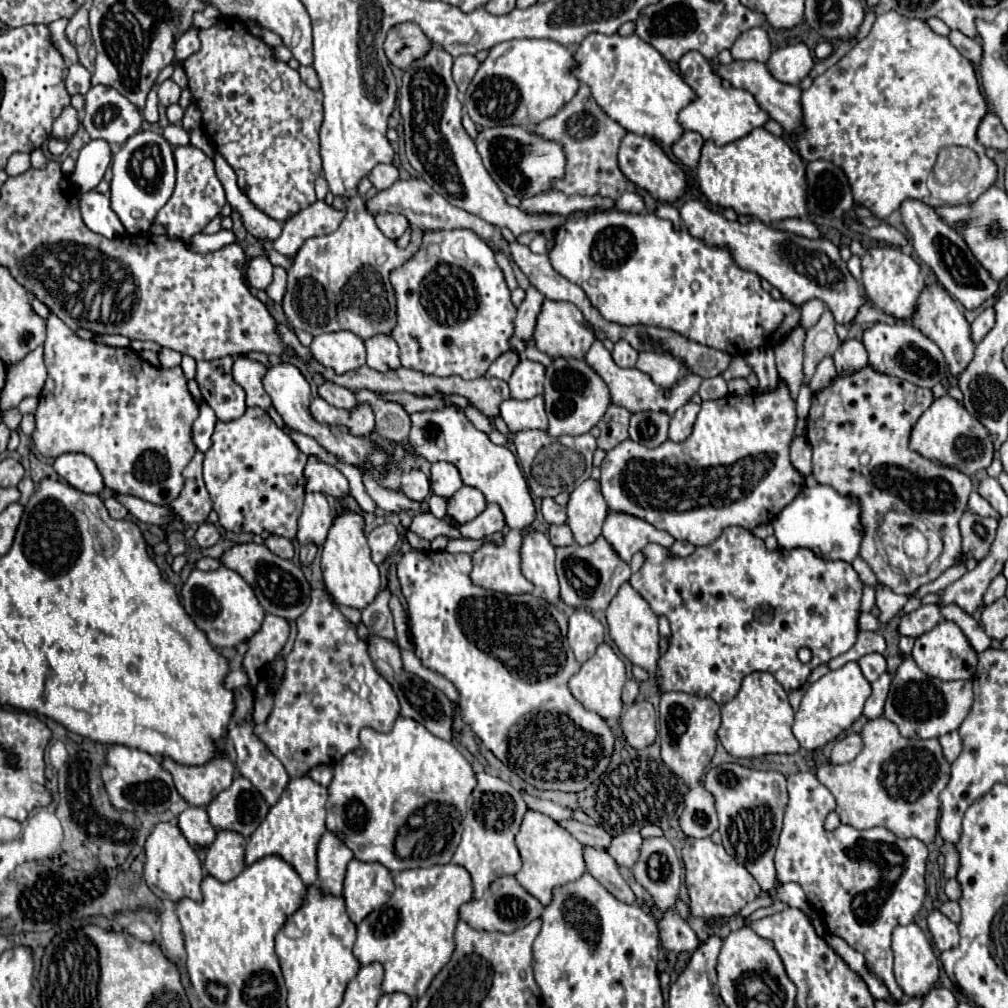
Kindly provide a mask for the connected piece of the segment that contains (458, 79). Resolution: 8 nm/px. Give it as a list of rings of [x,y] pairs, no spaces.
[[[458,56],[454,60],[454,82],[460,92],[466,92],[478,66],[480,66],[480,62],[476,60],[476,56]]]

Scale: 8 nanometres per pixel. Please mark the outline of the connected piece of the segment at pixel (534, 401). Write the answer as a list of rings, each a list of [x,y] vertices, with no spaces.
[[[534,396],[530,400],[508,398],[500,404],[500,416],[508,424],[510,432],[546,430],[548,428],[548,418],[544,412],[542,396]]]

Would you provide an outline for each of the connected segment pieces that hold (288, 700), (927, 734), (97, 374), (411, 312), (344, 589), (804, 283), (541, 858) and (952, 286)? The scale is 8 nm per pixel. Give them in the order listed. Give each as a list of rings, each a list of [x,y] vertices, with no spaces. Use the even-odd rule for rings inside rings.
[[[312,588],[310,606],[296,620],[296,624],[298,624],[298,636],[296,636],[292,652],[286,656],[286,672],[284,672],[282,684],[274,696],[274,710],[264,724],[256,726],[256,734],[268,746],[268,750],[284,764],[290,778],[304,776],[310,768],[314,768],[318,764],[336,764],[348,752],[358,752],[360,750],[358,732],[364,726],[370,726],[376,732],[390,732],[396,718],[400,716],[398,698],[396,698],[392,686],[374,670],[372,660],[366,652],[366,642],[358,638],[356,644],[348,644],[346,634],[348,634],[350,622],[326,598],[324,590]],[[360,664],[366,668],[366,686],[370,688],[370,696],[366,700],[358,696],[360,686],[354,680],[356,668]]]
[[[908,656],[898,666],[890,694],[884,704],[884,716],[894,722],[904,738],[938,738],[952,730],[958,730],[966,714],[972,706],[972,682],[970,680],[954,680],[942,682],[932,676],[926,676],[916,662]]]
[[[54,314],[48,316],[46,324],[48,336],[44,342],[44,364],[48,368],[48,380],[34,414],[36,434],[32,434],[32,440],[36,450],[42,456],[52,458],[66,452],[82,452],[96,462],[104,486],[112,492],[132,494],[160,506],[174,500],[184,486],[182,470],[196,452],[190,430],[198,416],[198,404],[188,392],[182,368],[158,368],[142,360],[132,348],[112,348],[82,340]]]
[[[464,228],[452,232],[422,232],[420,248],[400,268],[390,272],[390,282],[396,292],[396,328],[392,328],[390,336],[400,348],[404,368],[440,378],[460,376],[474,380],[484,376],[488,366],[510,350],[508,340],[514,334],[516,308],[510,302],[510,290],[492,248],[474,232]]]
[[[342,508],[332,518],[332,526],[328,530],[320,558],[322,558],[324,584],[338,604],[344,604],[350,608],[366,608],[380,592],[380,572],[378,572],[378,566],[370,558],[362,514]]]
[[[698,200],[684,202],[680,206],[680,218],[692,236],[700,236],[704,244],[724,244],[740,268],[756,272],[768,280],[782,292],[786,300],[796,306],[802,306],[810,298],[820,298],[832,310],[838,324],[848,324],[854,320],[858,308],[866,302],[864,290],[858,288],[856,280],[846,268],[846,262],[840,260],[838,246],[826,238],[808,240],[804,236],[766,226],[760,220],[752,220],[748,224],[730,222],[722,214],[708,210]]]
[[[530,808],[526,810],[520,830],[516,834],[516,846],[522,858],[522,868],[516,874],[516,880],[526,892],[530,892],[542,904],[548,904],[552,900],[554,886],[562,886],[570,880],[578,880],[586,870],[584,856],[582,856],[584,846],[568,830],[564,830],[556,820],[552,820],[542,812],[536,812]]]
[[[904,200],[900,204],[900,214],[902,214],[904,226],[912,232],[912,244],[914,244],[914,250],[920,256],[920,260],[934,270],[938,282],[966,310],[974,310],[974,308],[982,306],[982,302],[986,298],[994,298],[998,294],[996,280],[980,266],[980,262],[974,258],[974,254],[970,252],[964,238],[954,228],[950,228],[948,224],[944,224],[938,218],[938,214],[934,212],[932,206],[924,204],[920,200]]]

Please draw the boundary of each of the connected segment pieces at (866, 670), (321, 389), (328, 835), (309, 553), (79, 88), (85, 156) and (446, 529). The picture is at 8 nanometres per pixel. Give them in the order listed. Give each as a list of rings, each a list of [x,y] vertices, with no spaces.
[[[866,654],[858,660],[858,664],[868,682],[874,682],[878,676],[882,676],[886,672],[886,660],[882,654]]]
[[[322,382],[320,386],[318,386],[318,394],[326,400],[326,402],[330,402],[332,406],[338,406],[338,408],[354,408],[356,406],[356,398],[354,398],[354,394],[352,394],[352,390],[348,390],[348,388],[342,388],[342,386],[338,386],[338,384],[332,384],[332,382]]]
[[[324,832],[318,842],[318,880],[324,894],[342,896],[342,884],[348,862],[354,858],[352,850],[332,832]]]
[[[314,544],[302,546],[302,548],[300,548],[300,564],[302,564],[302,566],[310,566],[312,560],[314,560],[314,556],[316,556],[316,552],[318,552],[318,548],[316,548]]]
[[[70,64],[68,78],[66,78],[66,90],[70,94],[86,94],[90,90],[90,72],[82,64]]]
[[[90,140],[88,144],[84,144],[76,160],[76,168],[70,176],[76,192],[84,194],[94,190],[102,180],[106,168],[110,166],[110,160],[112,160],[112,154],[106,140]]]
[[[420,512],[420,514],[416,514],[414,520],[412,520],[410,530],[412,530],[414,534],[418,534],[420,538],[424,538],[424,540],[434,540],[436,536],[446,536],[448,540],[460,538],[458,528],[454,528],[454,526],[450,526],[450,524],[446,524],[446,522],[442,522],[442,520],[438,520],[438,518],[436,518],[434,514],[430,514],[430,512]]]

